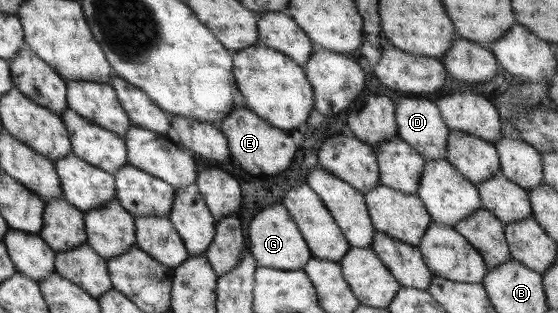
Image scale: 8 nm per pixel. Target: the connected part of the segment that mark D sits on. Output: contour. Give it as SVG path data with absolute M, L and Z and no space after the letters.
M402 99L394 105L397 136L426 161L445 159L448 129L434 101Z

